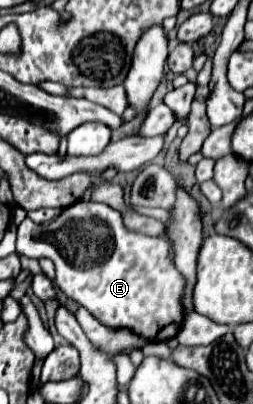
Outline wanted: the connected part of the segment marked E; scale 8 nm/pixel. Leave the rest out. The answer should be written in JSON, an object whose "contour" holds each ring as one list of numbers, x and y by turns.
{"contour":[[77,202,65,208,51,224,35,224,31,218,25,218,17,230,17,250,35,260,53,260,57,272,55,284,61,288,61,292,77,304,85,306,107,328,125,328,149,342,165,342,175,338,183,324,185,278,175,268,169,242,159,236,127,230,123,226,121,214,107,204]]}

